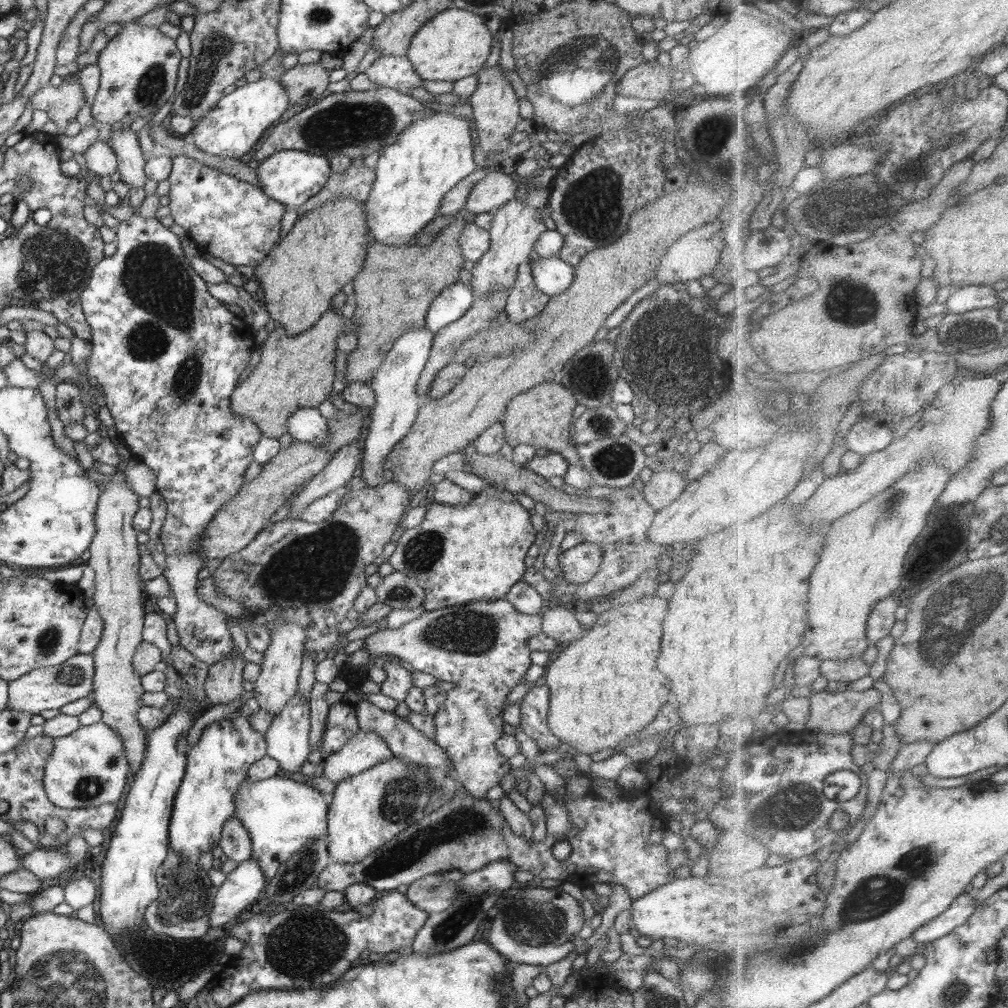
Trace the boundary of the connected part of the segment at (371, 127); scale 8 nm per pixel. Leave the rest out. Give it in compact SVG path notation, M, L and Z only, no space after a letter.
M386 87L367 92L350 90L342 94L330 94L294 118L274 126L250 157L262 161L280 150L300 150L327 157L342 155L351 160L359 156L365 158L386 146L394 145L398 134L414 120L433 114L436 112L425 107L417 98Z

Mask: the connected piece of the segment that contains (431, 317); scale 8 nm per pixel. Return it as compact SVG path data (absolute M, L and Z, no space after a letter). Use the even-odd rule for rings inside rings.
M458 280L450 287L442 289L434 298L426 313L424 326L436 334L440 328L460 319L474 304L474 301L474 291L469 283L462 283Z

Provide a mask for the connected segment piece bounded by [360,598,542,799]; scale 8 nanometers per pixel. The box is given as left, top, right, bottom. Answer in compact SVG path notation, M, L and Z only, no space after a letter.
M504 598L495 599L495 600L482 600L478 602L468 602L467 604L455 605L445 608L438 608L438 610L434 611L424 611L417 620L412 620L404 626L398 628L397 630L391 629L380 629L376 634L372 634L366 638L366 645L362 647L362 649L367 649L369 652L369 661L365 665L360 665L360 672L366 671L368 674L369 666L373 665L376 657L381 657L386 660L388 656L393 656L395 660L400 660L402 664L408 666L412 671L418 670L418 672L426 672L426 674L430 674L430 676L434 676L437 680L443 680L446 682L452 682L452 684L456 684L452 690L448 690L446 694L446 699L442 704L442 707L433 714L434 716L434 740L436 740L436 744L442 747L446 753L448 753L448 758L452 761L453 768L458 776L458 781L462 783L462 786L468 790L473 797L478 797L478 799L482 799L482 797L487 797L487 794L491 788L498 786L500 784L500 780L508 773L511 769L510 763L506 757L503 757L495 747L495 742L504 734L504 719L502 719L502 713L505 708L508 706L508 694L510 694L512 688L517 684L520 684L524 676L526 676L526 672L528 672L528 668L532 666L532 662L530 660L530 647L528 646L528 640L532 638L532 636L538 635L542 633L542 620L541 615L530 615L530 614L522 614L522 612L518 612L516 608Z

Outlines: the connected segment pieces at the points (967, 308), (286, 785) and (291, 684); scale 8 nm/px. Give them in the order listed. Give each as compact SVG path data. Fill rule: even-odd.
M970 285L954 289L946 303L952 314L964 314L978 309L996 307L1002 303L998 290L990 285Z
M277 774L260 782L246 778L242 786L238 786L234 803L238 820L242 821L252 842L252 859L258 861L266 880L274 877L282 863L312 840L325 842L329 806L324 794L306 783Z
M273 624L268 625L268 628L271 632L270 646L264 651L260 674L250 687L256 691L255 698L258 705L276 716L298 692L307 635L298 624L283 624L283 626Z

